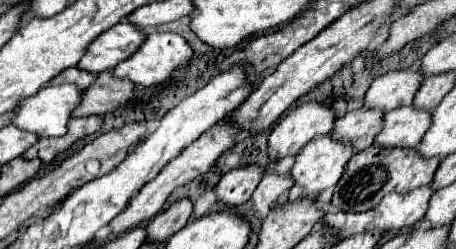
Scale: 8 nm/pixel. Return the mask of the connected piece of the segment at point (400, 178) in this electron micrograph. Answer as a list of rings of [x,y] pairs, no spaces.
[[[368,146],[366,150],[354,154],[334,188],[332,204],[344,212],[366,212],[388,194],[388,192],[410,192],[414,188],[432,182],[440,158],[424,158],[416,148],[384,148]]]

